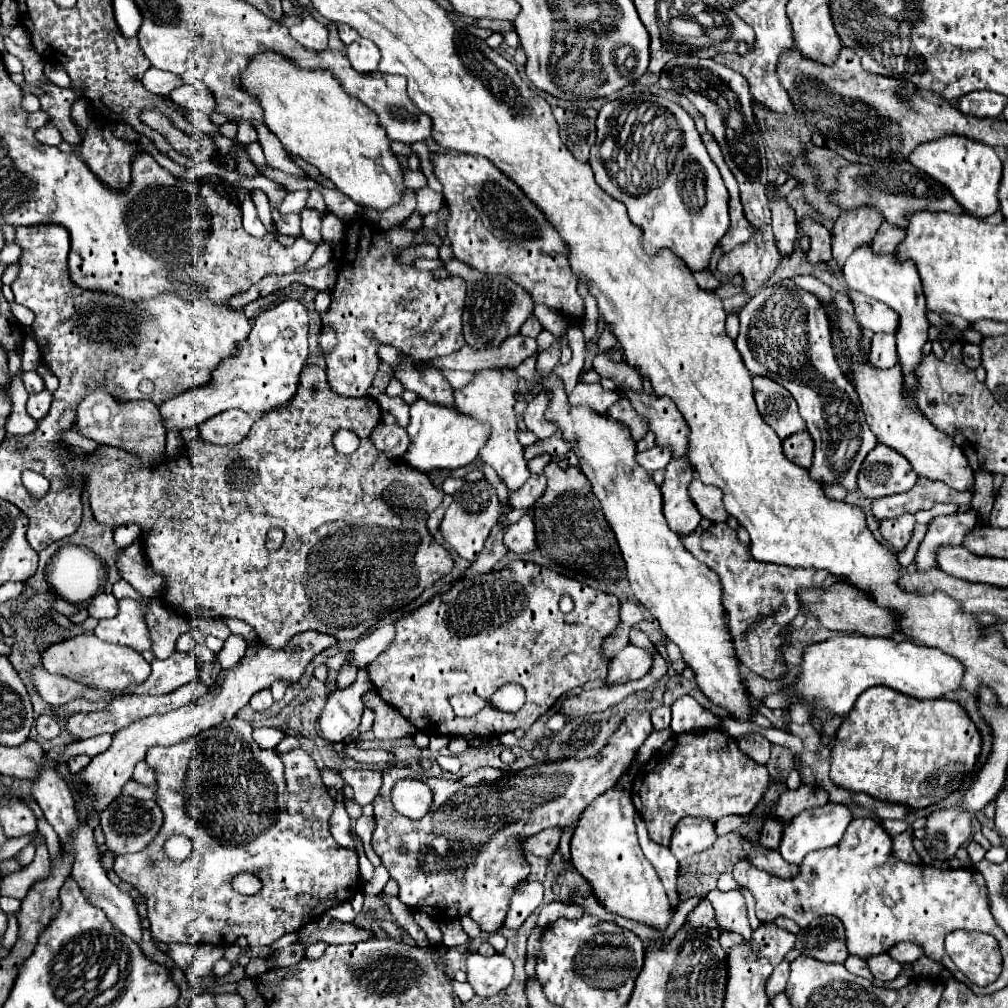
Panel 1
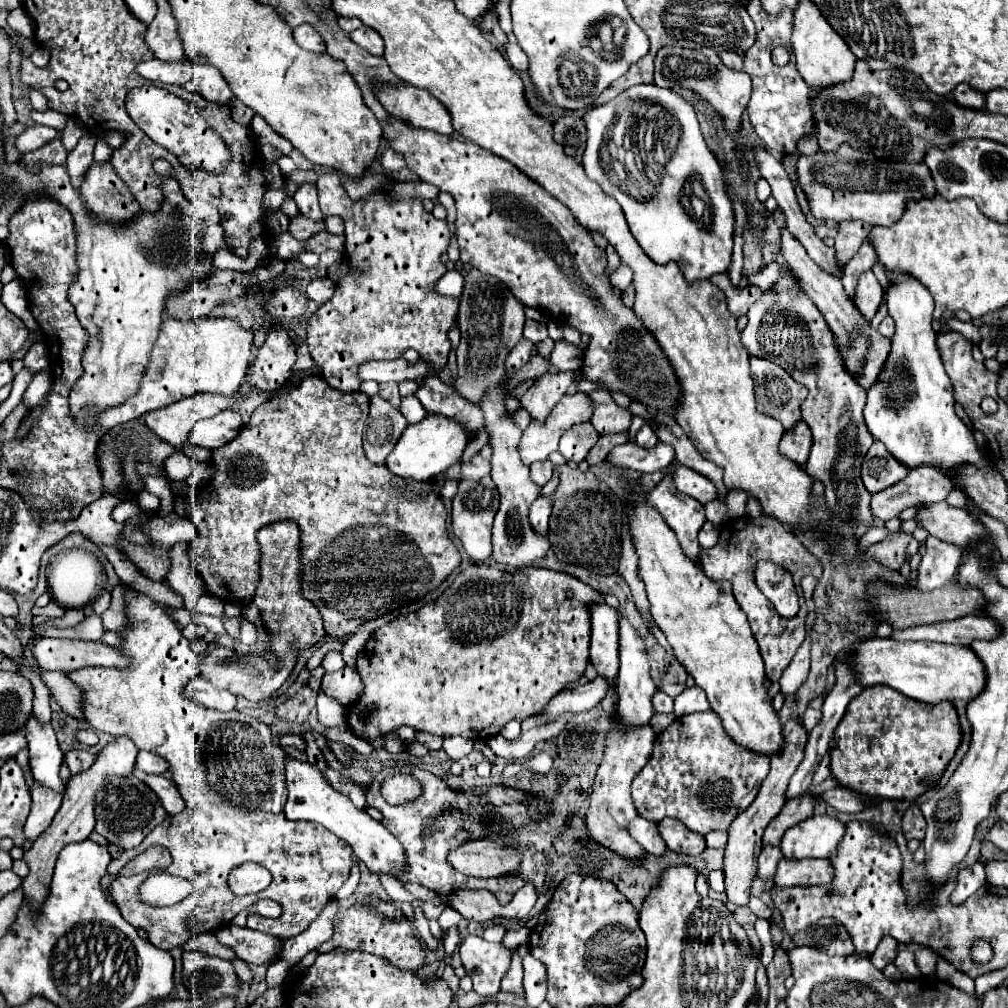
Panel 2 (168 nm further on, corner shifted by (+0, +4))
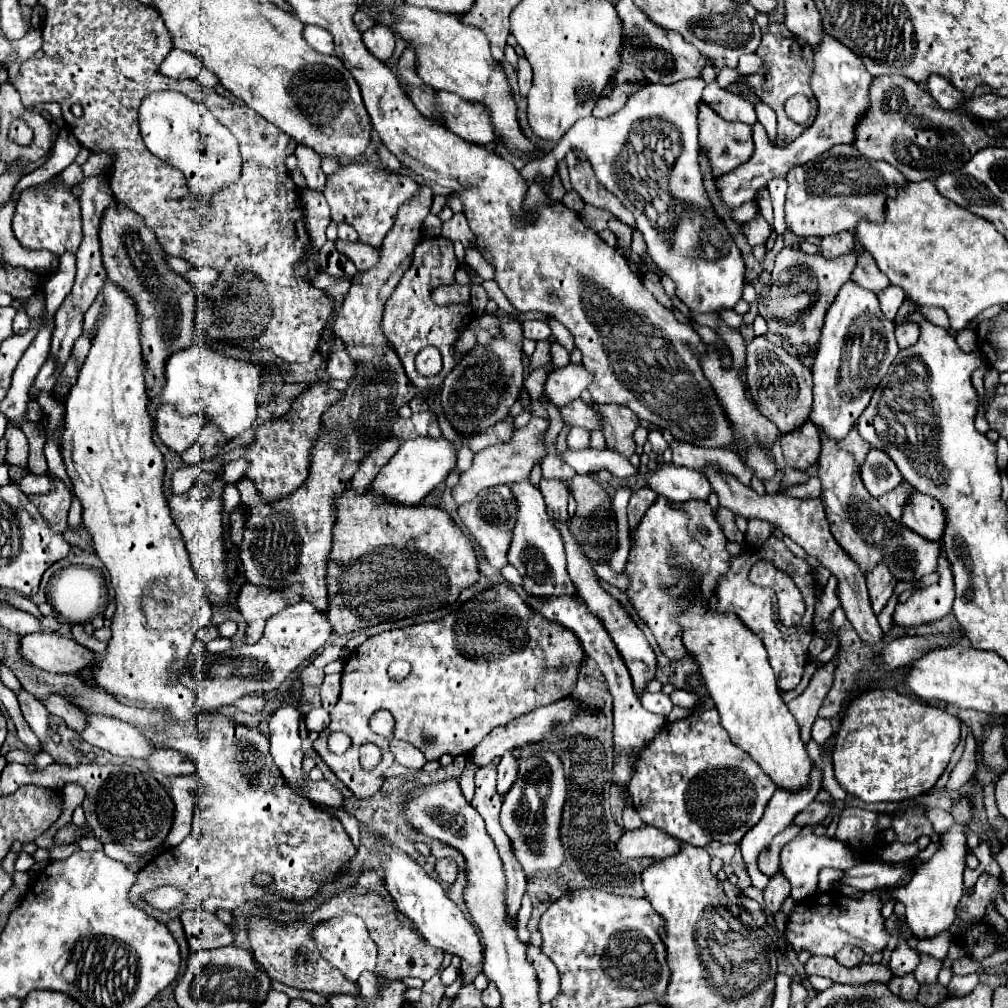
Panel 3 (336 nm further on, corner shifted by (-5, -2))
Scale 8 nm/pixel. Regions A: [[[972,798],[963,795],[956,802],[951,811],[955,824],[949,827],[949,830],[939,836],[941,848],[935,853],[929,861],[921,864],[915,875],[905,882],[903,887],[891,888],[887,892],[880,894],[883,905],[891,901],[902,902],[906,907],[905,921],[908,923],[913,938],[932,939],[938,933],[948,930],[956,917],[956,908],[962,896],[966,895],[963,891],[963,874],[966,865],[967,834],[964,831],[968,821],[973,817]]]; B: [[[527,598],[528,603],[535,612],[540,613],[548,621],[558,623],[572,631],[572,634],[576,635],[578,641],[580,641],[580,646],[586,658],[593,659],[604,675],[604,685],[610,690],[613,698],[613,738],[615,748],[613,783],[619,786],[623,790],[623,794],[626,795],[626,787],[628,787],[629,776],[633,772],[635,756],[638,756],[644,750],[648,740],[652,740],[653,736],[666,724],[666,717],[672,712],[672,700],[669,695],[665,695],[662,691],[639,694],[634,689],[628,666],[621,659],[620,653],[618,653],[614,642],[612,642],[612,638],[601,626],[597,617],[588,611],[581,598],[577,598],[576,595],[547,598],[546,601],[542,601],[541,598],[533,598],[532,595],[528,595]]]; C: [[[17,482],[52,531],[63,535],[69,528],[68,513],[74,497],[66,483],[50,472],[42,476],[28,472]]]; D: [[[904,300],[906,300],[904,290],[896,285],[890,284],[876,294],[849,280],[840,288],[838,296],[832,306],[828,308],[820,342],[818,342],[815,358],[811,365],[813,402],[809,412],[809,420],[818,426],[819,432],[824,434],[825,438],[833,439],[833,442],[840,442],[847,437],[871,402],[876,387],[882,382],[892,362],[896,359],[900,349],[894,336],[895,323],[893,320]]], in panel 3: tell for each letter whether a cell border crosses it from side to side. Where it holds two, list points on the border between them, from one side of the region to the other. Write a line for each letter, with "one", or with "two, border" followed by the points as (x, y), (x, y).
A: one
B: two, border (639, 694), (640, 704), (645, 709), (656, 712), (665, 718)
C: two, border (47, 475), (50, 482), (49, 489), (45, 493), (31, 493), (28, 496)
D: two, border (877, 294), (881, 312), (892, 321)

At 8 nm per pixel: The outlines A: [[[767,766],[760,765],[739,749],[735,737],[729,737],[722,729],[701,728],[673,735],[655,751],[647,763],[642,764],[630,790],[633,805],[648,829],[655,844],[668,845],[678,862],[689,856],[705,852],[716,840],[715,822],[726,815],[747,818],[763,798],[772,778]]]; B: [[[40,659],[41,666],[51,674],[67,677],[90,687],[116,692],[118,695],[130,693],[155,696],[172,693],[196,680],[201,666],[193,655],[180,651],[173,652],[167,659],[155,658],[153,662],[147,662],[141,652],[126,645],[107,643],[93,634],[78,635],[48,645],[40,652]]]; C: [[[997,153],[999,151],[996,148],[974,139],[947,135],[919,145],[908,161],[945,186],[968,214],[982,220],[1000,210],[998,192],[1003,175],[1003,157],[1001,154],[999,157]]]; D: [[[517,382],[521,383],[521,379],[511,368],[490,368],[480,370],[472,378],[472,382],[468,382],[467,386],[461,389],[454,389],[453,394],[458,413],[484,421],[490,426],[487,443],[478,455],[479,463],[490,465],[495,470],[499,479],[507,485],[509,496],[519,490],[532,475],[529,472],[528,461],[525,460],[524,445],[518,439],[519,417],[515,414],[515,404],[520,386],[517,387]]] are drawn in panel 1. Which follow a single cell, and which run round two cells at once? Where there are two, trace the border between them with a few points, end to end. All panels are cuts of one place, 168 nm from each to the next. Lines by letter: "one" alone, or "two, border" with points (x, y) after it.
A: two, border (714, 822), (698, 816), (685, 816), (673, 827), (668, 845)
B: two, border (150, 662), (151, 670), (149, 675), (141, 683), (133, 684), (129, 688), (129, 692)
C: one
D: one

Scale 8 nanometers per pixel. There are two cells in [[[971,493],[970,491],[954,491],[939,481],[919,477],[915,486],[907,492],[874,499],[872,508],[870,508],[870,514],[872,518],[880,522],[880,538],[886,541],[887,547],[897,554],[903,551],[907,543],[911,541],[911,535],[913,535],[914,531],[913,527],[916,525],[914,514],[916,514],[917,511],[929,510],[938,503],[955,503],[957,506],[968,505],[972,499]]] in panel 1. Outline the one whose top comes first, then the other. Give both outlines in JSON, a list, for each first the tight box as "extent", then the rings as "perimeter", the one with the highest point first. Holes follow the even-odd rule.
[{"extent":[870,477,972,522],"perimeter":[[[919,477],[915,486],[907,492],[874,499],[870,514],[872,518],[883,522],[903,514],[916,514],[917,511],[929,510],[938,503],[968,505],[972,499],[971,493],[954,491],[939,481]]]},{"extent":[879,514,916,553],"perimeter":[[[903,514],[903,516],[887,519],[879,524],[880,538],[886,541],[887,547],[899,553],[903,551],[911,541],[913,527],[916,525],[914,514]]]}]

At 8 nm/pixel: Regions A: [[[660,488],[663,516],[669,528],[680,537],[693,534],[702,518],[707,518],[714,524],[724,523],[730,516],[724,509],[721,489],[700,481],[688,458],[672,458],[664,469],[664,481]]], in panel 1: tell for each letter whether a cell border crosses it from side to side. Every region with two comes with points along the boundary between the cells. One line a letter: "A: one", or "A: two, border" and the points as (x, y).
A: two, border (695, 473), (687, 486), (687, 495), (702, 517)

